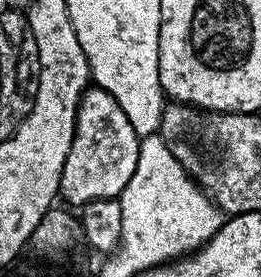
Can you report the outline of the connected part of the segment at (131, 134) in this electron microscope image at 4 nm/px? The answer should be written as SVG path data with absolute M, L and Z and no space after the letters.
M89 87L82 94L81 103L78 105L77 126L74 129L72 148L68 150L68 157L61 173L58 185L61 199L65 199L68 202L66 204L71 207L81 208L94 199L119 197L136 170L140 142L141 137L135 132L128 116L120 108L116 99L102 88Z

